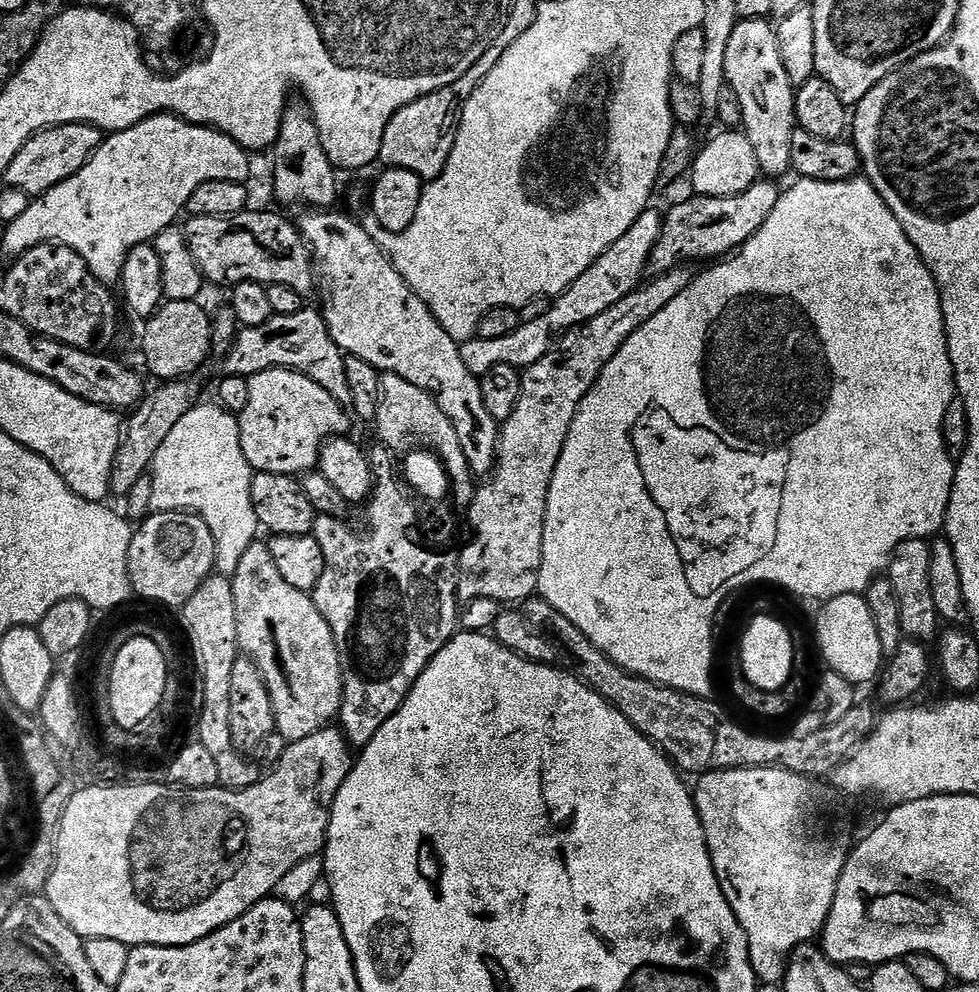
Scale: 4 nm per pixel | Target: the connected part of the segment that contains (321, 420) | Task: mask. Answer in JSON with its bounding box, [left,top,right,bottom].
[238,368,349,478]

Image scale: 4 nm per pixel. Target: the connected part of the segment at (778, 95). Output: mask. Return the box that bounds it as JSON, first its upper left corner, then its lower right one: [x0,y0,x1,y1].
[726,19,796,178]

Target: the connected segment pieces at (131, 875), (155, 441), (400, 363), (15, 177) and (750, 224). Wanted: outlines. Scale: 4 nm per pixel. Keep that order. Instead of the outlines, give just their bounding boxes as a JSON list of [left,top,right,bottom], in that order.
[[46,726,354,946],[110,378,201,498],[298,210,500,478],[2,124,102,198],[650,178,782,273]]

